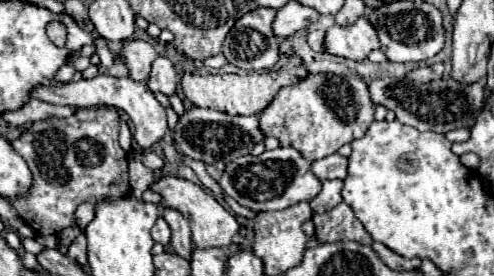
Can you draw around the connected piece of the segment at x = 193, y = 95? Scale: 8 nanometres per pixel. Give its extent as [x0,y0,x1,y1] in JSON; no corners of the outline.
[181,55,307,115]

